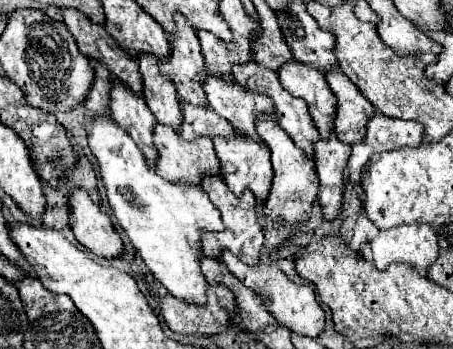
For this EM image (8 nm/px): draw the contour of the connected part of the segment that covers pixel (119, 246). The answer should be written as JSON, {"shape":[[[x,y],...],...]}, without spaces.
{"shape":[[[78,191],[72,195],[70,215],[74,219],[70,221],[70,227],[80,245],[84,245],[98,257],[122,257],[124,243],[120,235],[116,233],[110,217],[104,211],[100,211],[100,205],[96,205],[88,193]]]}

